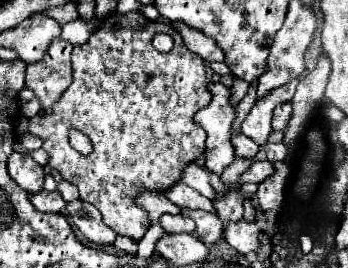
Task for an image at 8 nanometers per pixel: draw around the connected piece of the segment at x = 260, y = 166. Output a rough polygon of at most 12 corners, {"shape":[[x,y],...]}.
{"shape":[[258,161],[240,175],[240,183],[260,183],[272,175],[270,161]]}

